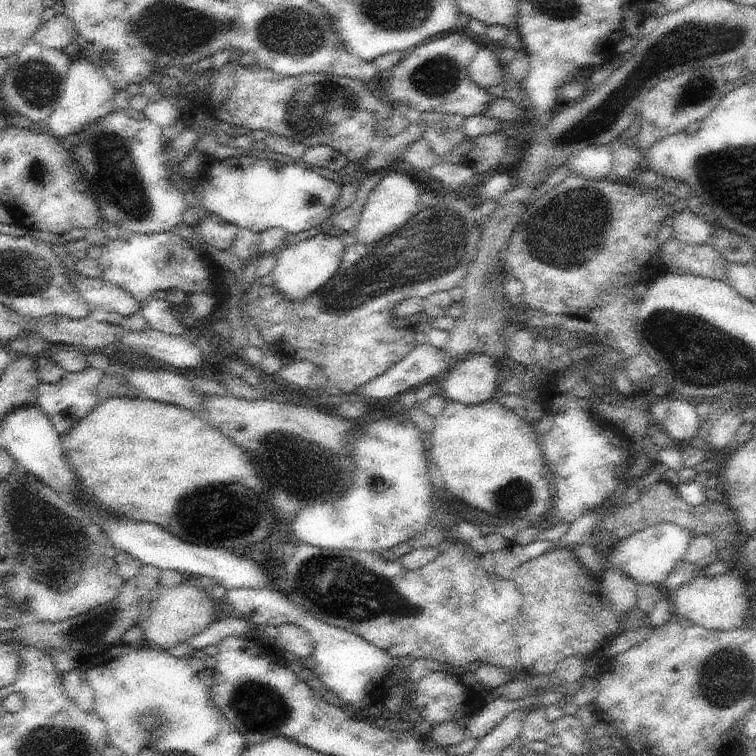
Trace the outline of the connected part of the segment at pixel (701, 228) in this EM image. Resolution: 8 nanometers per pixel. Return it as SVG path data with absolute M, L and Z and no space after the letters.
M689 210L675 214L675 218L671 220L671 226L673 226L673 238L685 244L695 244L695 246L707 244L713 234L713 226L707 224L705 220L699 220Z

